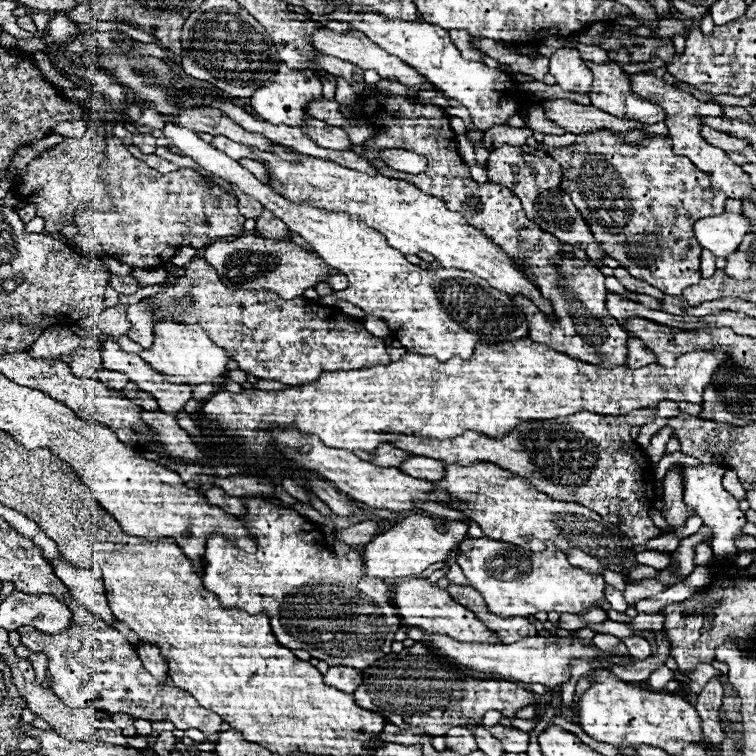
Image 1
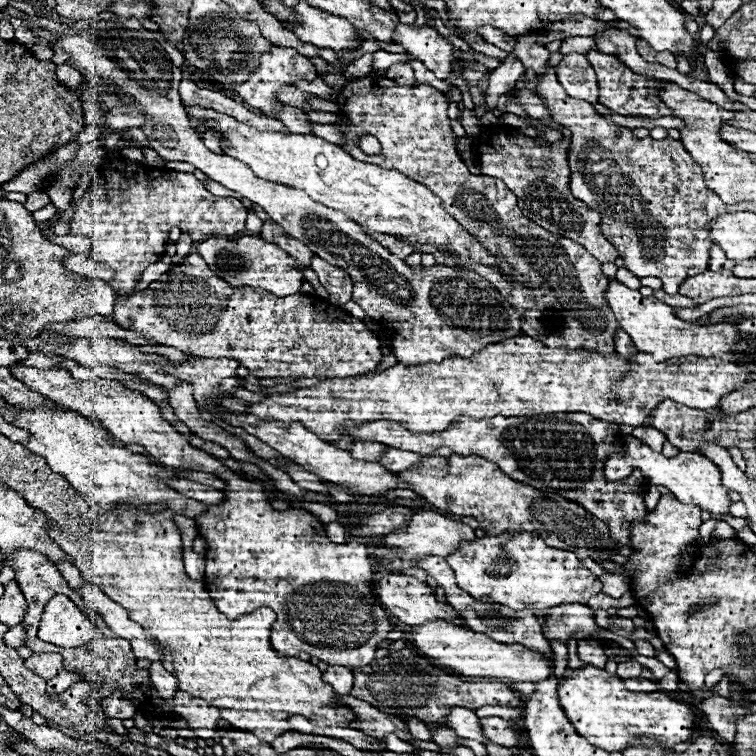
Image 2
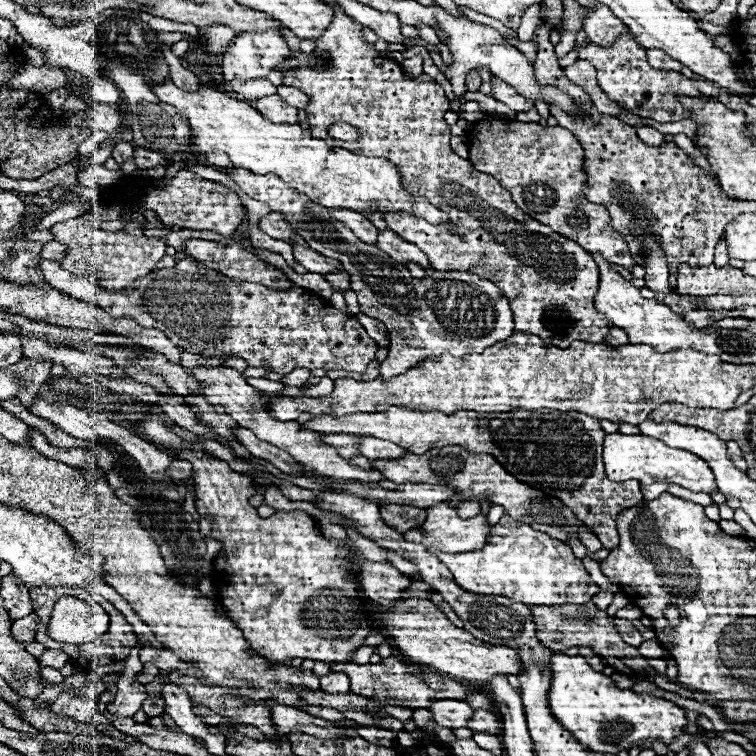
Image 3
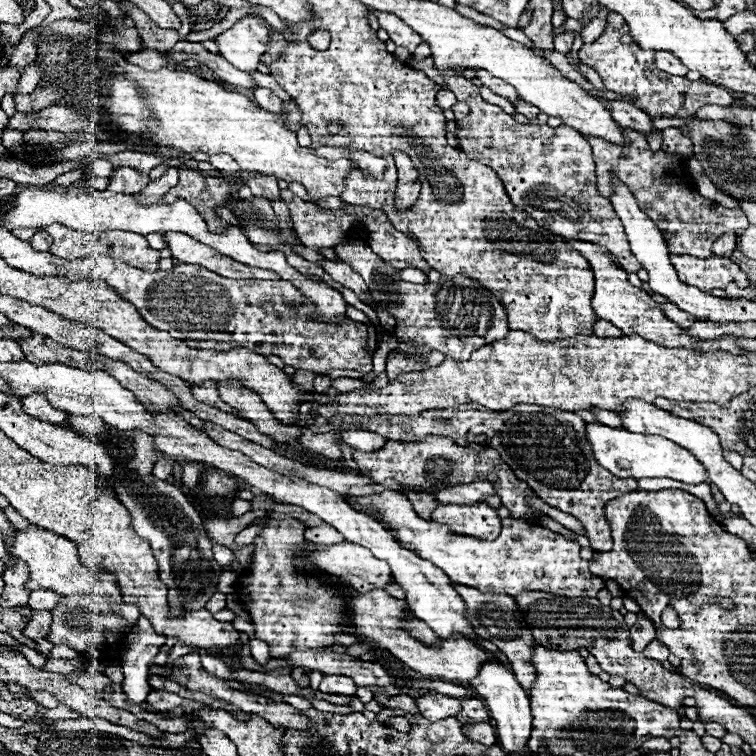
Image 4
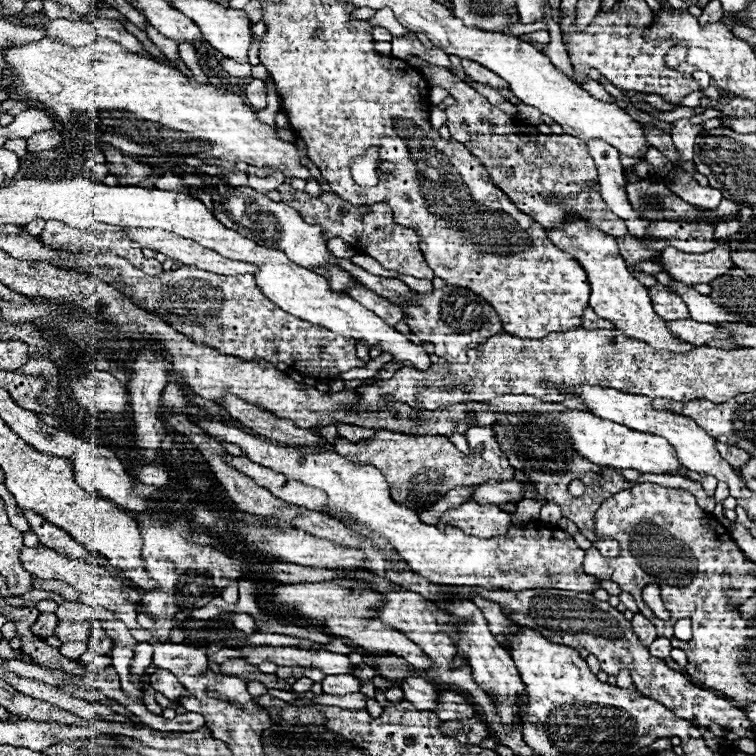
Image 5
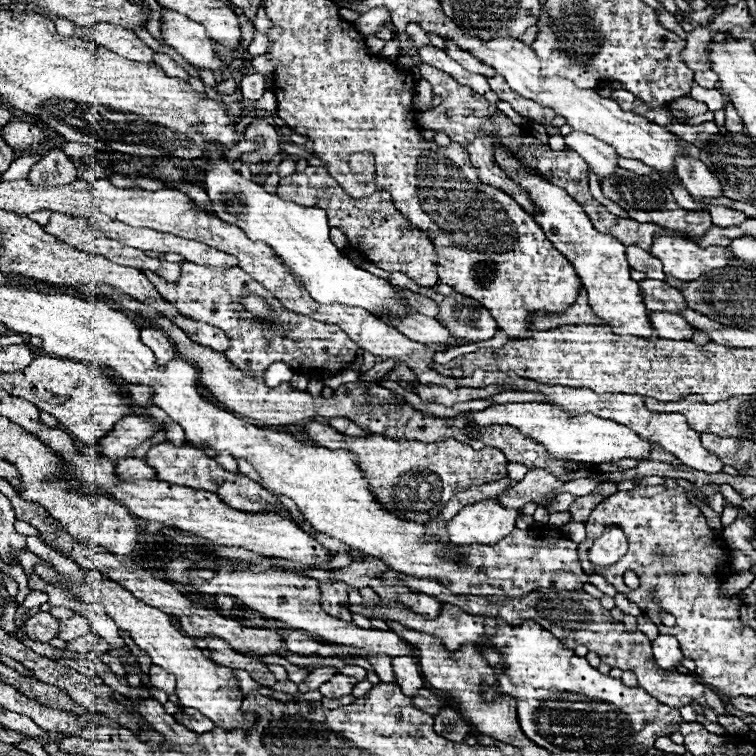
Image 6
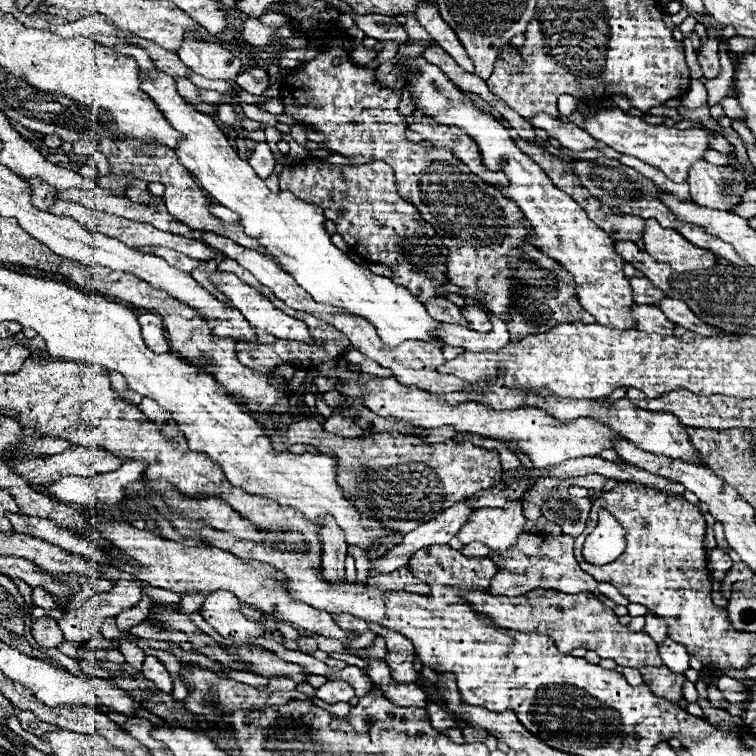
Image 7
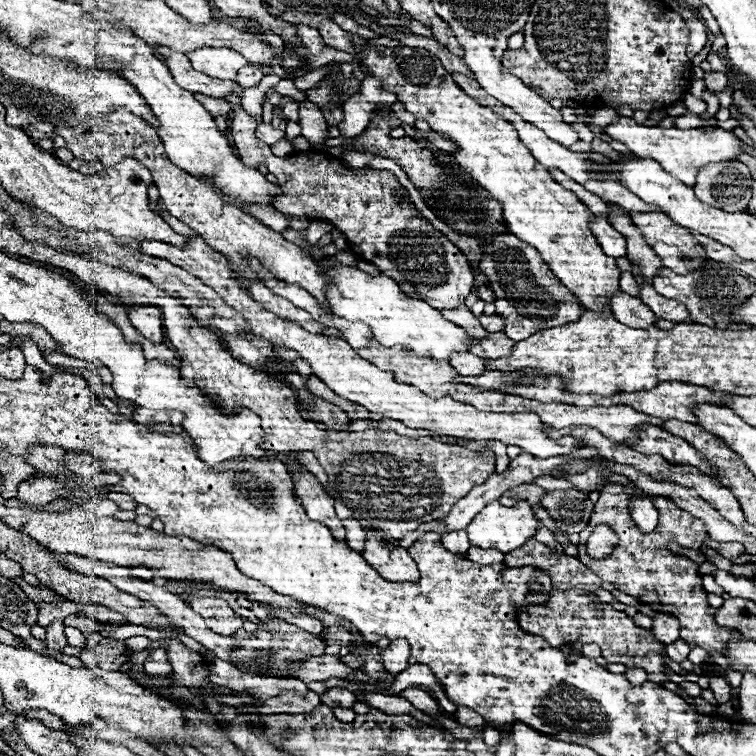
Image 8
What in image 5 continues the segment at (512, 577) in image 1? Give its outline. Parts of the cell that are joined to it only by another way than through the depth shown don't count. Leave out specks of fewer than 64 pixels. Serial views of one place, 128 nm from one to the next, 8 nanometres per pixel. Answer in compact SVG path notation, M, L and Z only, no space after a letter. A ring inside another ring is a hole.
M172 376L162 394L162 406L174 412L188 414L204 432L222 438L224 442L238 444L244 456L256 464L272 468L274 472L284 474L288 480L298 480L306 486L320 488L328 494L328 510L344 510L352 514L360 524L368 524L372 530L388 538L388 542L400 552L408 568L432 584L450 584L450 586L474 586L486 590L510 590L520 592L528 588L558 588L572 592L596 592L600 580L588 576L582 568L584 550L572 540L570 534L558 528L536 528L536 526L516 526L512 524L506 536L500 538L474 538L458 528L448 526L440 532L432 524L424 524L416 512L404 504L396 504L390 496L388 482L380 476L374 466L356 468L344 456L336 452L318 452L306 454L300 448L278 446L264 438L248 434L244 428L230 426L212 418L200 416L200 410L188 404L182 384L176 382L178 376Z

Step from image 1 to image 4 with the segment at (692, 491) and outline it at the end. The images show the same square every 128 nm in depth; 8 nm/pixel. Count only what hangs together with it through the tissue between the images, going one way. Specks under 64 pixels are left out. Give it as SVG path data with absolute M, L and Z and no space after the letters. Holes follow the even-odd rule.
M588 424L586 426L588 440L594 448L596 460L602 468L612 472L620 478L672 478L684 484L702 484L710 482L708 472L704 472L704 466L692 456L688 450L672 444L670 440L662 436L646 436L646 434L634 434L628 430L616 430L604 424Z

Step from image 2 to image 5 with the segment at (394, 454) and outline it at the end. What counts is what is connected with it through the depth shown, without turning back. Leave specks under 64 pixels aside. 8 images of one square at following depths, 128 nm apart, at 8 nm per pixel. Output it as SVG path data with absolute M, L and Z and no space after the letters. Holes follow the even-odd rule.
M338 424L336 428L338 428L340 438L348 442L366 442L366 440L372 440L376 434L370 428L358 428L358 426L348 426L348 424Z

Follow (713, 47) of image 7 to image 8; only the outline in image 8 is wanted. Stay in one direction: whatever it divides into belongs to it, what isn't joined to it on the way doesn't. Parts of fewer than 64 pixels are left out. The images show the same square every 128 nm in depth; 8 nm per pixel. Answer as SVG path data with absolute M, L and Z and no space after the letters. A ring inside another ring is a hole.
M708 72L704 76L704 82L710 90L724 90L728 84L728 76L724 72Z

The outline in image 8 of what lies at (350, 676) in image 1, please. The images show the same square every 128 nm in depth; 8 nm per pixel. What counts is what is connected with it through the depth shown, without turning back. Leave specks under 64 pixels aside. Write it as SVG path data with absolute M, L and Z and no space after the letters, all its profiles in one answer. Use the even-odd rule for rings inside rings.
M330 688L322 694L322 702L330 708L352 708L356 696L346 688Z

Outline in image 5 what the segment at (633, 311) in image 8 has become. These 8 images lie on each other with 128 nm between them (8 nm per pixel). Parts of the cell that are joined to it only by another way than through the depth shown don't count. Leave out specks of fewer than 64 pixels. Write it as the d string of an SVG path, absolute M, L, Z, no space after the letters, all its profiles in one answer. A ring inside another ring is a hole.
M692 318L668 322L668 328L670 328L670 332L674 336L678 336L680 340L686 340L686 342L690 342L694 346L708 344L714 338L730 338L728 332L726 332L726 328L720 328L720 326L714 326L714 324L696 322Z

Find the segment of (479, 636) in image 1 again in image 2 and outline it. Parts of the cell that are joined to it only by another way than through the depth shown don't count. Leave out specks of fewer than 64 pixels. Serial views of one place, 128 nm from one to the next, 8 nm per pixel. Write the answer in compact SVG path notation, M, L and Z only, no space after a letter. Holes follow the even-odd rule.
M380 574L378 582L374 584L374 590L382 602L382 606L388 610L390 616L394 616L396 620L400 620L402 624L408 626L416 626L416 624L426 624L432 620L446 620L450 624L454 624L454 620L462 620L462 616L446 602L438 602L436 600L436 592L422 580L414 578L414 576L406 576L406 574Z

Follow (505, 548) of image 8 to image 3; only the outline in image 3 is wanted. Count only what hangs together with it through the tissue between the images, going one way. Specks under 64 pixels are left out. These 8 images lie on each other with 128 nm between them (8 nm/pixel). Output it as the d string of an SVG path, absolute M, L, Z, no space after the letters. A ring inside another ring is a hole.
M444 502L444 504L436 504L432 508L426 508L426 520L420 526L414 526L408 532L404 532L404 538L412 540L412 542L420 542L426 548L434 546L440 552L468 552L468 550L482 548L486 544L486 536L490 534L490 528L492 526L486 524L486 514L478 514L474 518L462 520L462 518L458 518L456 508L448 508L448 504Z

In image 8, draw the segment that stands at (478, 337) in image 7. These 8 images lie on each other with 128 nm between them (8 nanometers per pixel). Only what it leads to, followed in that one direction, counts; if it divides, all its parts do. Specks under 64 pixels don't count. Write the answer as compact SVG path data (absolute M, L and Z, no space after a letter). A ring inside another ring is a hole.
M496 332L496 334L488 334L486 338L474 338L470 352L480 358L500 358L500 356L508 356L512 346L514 340L506 338L504 332Z

